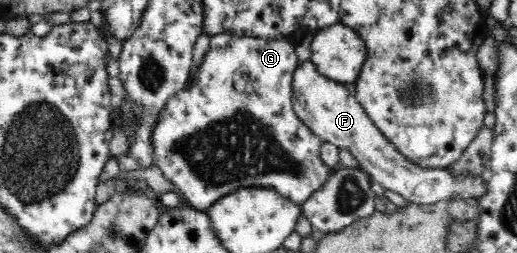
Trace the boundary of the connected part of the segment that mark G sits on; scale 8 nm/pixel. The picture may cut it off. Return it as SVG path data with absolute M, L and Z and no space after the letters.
M222 30L217 34L210 35L210 51L204 57L204 63L200 67L200 73L196 75L194 85L190 89L184 88L179 90L174 97L168 99L166 105L160 110L154 129L152 129L152 135L150 135L150 148L152 148L155 164L162 170L167 181L174 185L178 194L183 194L186 197L186 201L193 208L206 211L224 197L244 187L270 187L284 195L286 199L303 204L316 191L322 190L322 187L325 187L333 172L332 168L321 159L321 146L323 142L316 138L306 125L302 124L291 104L293 73L300 64L298 59L296 43L294 43L294 39L290 37L290 34L280 34L273 38L266 36L264 38L264 36L238 36L232 30Z

